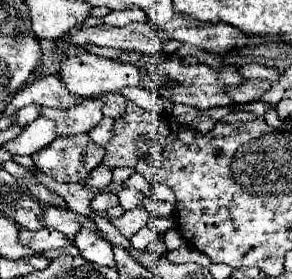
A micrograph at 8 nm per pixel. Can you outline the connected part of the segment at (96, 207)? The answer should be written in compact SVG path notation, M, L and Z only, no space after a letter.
M98 194L90 200L90 206L94 212L104 212L112 206L118 206L118 196L116 194Z

